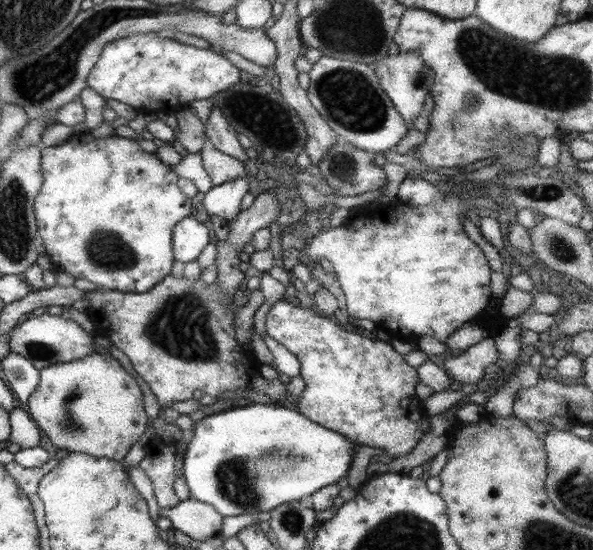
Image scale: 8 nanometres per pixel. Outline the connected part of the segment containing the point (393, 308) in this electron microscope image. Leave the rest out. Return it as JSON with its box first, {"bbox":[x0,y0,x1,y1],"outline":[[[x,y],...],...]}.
{"bbox":[303,195,493,343],"outline":[[[444,195],[438,202],[429,204],[428,206],[409,206],[405,203],[400,204],[400,202],[390,205],[377,205],[367,212],[358,210],[354,216],[347,218],[345,222],[336,228],[322,230],[317,236],[313,236],[309,247],[304,248],[303,251],[305,256],[311,261],[317,262],[320,258],[325,258],[325,260],[331,262],[331,266],[339,282],[339,288],[341,288],[343,295],[345,295],[347,313],[352,318],[371,320],[371,322],[374,322],[376,329],[385,330],[387,333],[403,338],[403,340],[412,340],[413,338],[417,340],[419,336],[431,336],[431,338],[443,343],[447,340],[447,336],[451,336],[451,332],[457,330],[467,320],[471,320],[473,317],[479,317],[493,297],[491,288],[489,287],[491,269],[487,265],[487,260],[481,248],[471,242],[467,234],[463,231],[463,216],[465,216],[469,208],[470,206],[466,202],[456,198],[456,196]]]}

